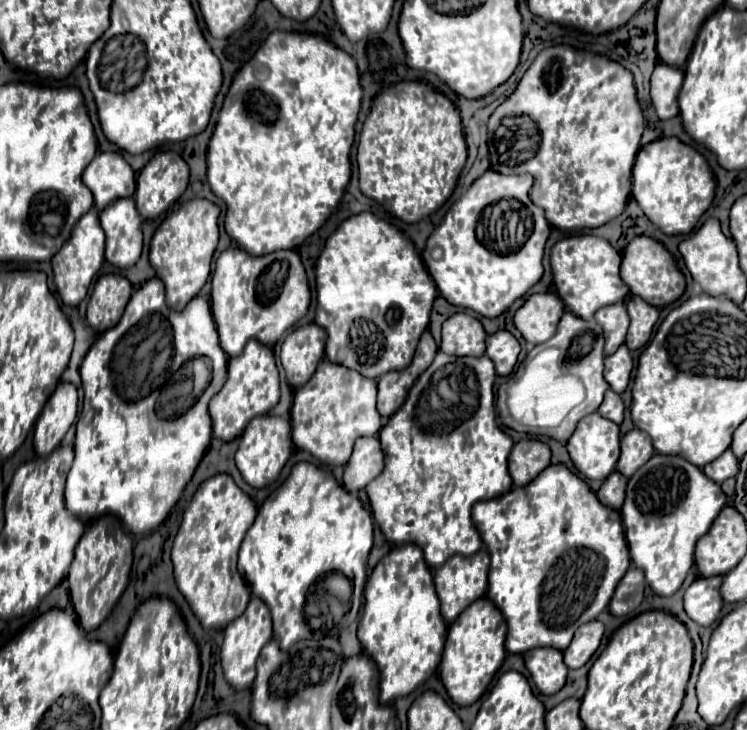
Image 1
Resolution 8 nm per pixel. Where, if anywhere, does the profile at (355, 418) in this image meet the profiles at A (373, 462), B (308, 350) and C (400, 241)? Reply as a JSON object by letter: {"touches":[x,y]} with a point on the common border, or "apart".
{"A":{"touches":[354,443]},"B":{"touches":[311,376]},"C":{"touches":[350,368]}}

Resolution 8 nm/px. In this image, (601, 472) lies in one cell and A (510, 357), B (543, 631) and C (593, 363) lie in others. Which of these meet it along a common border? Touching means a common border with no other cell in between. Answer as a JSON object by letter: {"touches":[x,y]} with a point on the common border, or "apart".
{"A":"apart","B":{"touches":[579,474]},"C":{"touches":[577,424]}}

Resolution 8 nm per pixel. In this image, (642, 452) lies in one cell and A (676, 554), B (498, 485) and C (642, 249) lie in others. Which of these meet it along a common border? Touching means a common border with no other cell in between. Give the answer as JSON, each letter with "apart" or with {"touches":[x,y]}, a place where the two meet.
{"A":{"touches":[642,465]},"B":"apart","C":"apart"}

